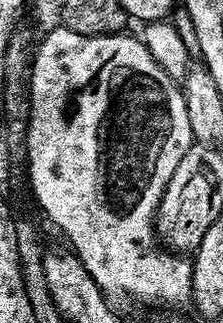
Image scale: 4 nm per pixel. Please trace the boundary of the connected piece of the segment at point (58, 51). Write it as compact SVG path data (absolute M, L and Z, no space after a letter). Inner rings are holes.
M56 27L45 38L40 38L33 55L33 74L30 79L30 117L28 129L23 134L27 158L27 172L31 197L41 204L41 209L65 232L65 237L70 241L72 252L87 267L87 271L95 279L106 298L117 301L138 301L141 305L161 305L157 307L188 306L193 300L192 273L193 262L188 256L172 252L159 244L155 236L155 218L157 208L163 199L163 191L167 183L171 183L171 175L175 175L175 167L179 167L179 159L187 155L193 146L193 132L190 120L187 119L187 107L182 86L173 81L151 59L144 40L126 35L106 35L103 37L88 37L79 35L75 31L64 27Z

